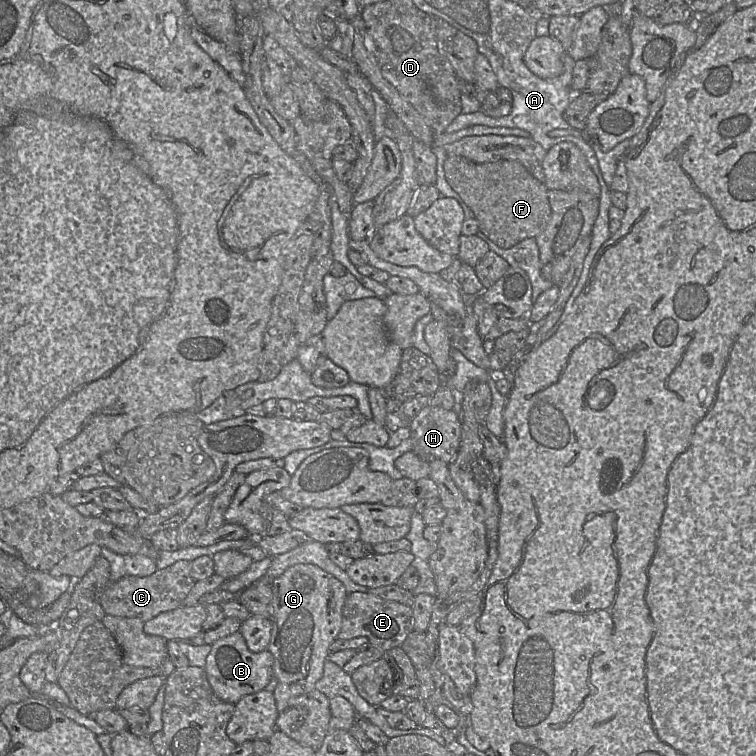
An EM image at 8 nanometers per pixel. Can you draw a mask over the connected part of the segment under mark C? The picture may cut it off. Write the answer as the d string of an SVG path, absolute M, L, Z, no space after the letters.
M100 556L93 565L96 600L100 594L100 605L106 615L139 618L143 622L149 621L160 613L182 606L184 599L195 584L191 577L191 568L191 561L181 560L157 570L150 576L127 576L110 583L110 564Z

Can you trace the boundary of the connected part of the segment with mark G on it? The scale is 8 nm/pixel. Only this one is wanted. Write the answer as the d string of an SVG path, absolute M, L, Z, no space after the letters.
M296 564L271 581L272 603L270 620L271 637L267 650L273 655L273 675L276 687L273 695L278 718L276 729L299 744L318 750L328 734L331 719L329 698L316 690L316 682L323 676L324 663L330 654L329 647L341 629L342 610L348 593L337 578L314 564Z

